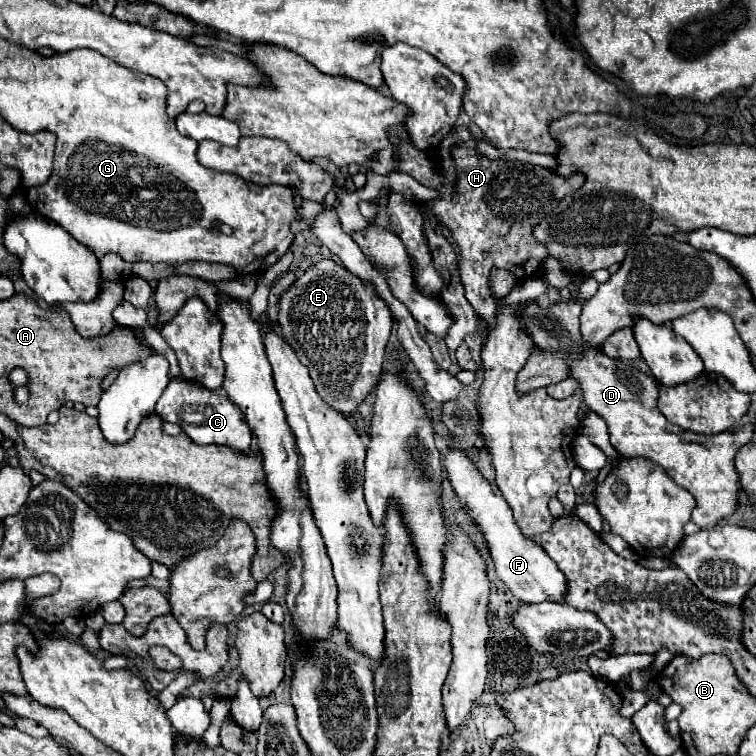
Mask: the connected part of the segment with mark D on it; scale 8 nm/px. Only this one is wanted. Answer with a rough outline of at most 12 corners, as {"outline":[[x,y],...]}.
{"outline":[[599,348],[573,362],[623,458],[661,464],[711,528],[737,510],[755,426],[707,438],[659,412],[655,378]]}

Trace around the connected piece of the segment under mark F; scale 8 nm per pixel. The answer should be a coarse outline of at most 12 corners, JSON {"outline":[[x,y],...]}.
{"outline":[[459,448],[445,468],[523,602],[565,602],[567,580]]}

